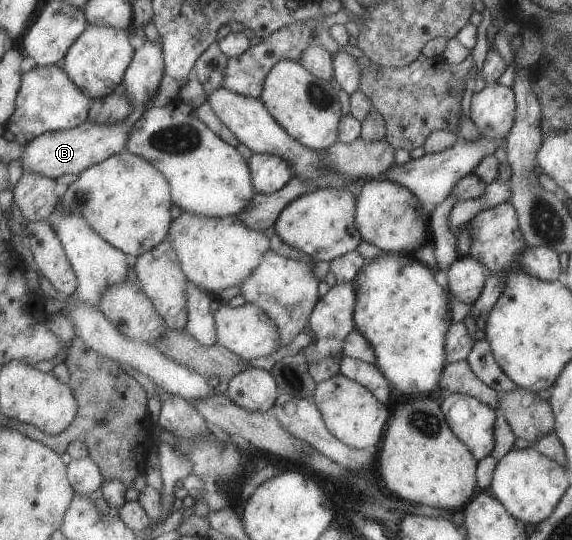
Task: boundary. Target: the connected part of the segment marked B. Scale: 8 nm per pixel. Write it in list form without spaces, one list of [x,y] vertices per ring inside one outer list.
[[[125,119],[111,123],[111,125],[100,125],[89,121],[74,129],[53,131],[41,135],[40,138],[24,146],[24,152],[19,161],[22,164],[23,172],[35,171],[39,175],[52,179],[67,174],[80,175],[95,163],[100,163],[111,155],[121,153],[127,145],[131,133],[131,125]]]

